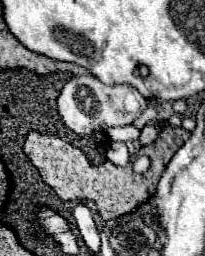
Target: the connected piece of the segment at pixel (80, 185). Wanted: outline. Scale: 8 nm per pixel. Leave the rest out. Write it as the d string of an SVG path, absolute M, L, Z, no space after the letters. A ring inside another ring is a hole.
M34 131L26 137L24 153L36 165L36 169L40 171L40 177L56 191L56 195L62 201L70 201L70 199L94 201L100 217L104 221L108 221L108 219L114 219L114 217L120 217L120 215L134 211L148 197L154 195L158 179L174 155L174 151L164 149L164 143L166 143L164 135L160 135L158 143L152 143L150 149L142 151L142 155L150 157L150 169L146 173L134 173L132 165L116 167L110 161L104 161L100 165L92 165L78 147L72 147L70 143L66 143L58 137L42 135L42 133L34 133Z

